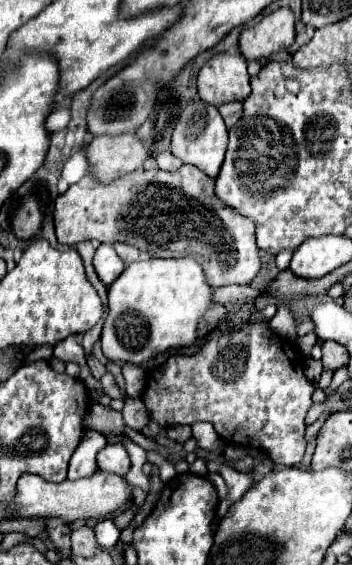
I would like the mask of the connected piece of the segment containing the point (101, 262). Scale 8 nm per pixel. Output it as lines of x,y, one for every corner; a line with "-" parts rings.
100,244
92,262
94,262
94,270
96,270
98,278
106,286
110,286
116,280
116,276
120,276
124,270
124,262
120,262
112,244

